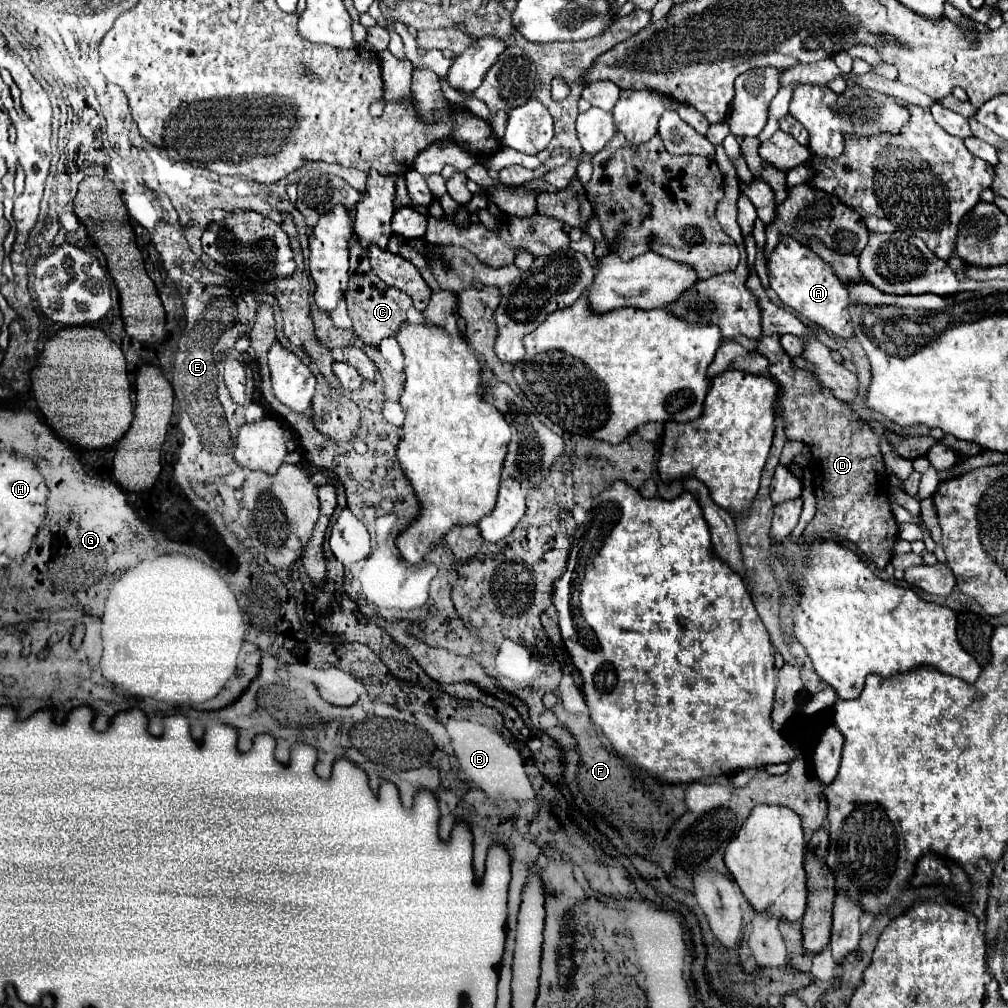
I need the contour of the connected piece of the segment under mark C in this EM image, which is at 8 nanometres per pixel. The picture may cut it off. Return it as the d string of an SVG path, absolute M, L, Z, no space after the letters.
M352 238L350 242L350 284L344 292L344 298L348 302L348 316L352 318L354 332L360 336L360 340L368 346L378 346L382 338L394 336L400 326L406 322L406 312L412 306L412 300L396 290L380 282L380 278L372 272L368 262L368 250L358 244L358 240Z

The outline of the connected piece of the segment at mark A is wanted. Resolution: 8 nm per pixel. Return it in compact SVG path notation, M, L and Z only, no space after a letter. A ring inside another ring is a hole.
M780 238L780 244L772 250L768 258L770 288L780 296L782 304L792 308L808 324L824 328L836 338L850 340L854 336L854 326L850 322L850 296L846 286L832 274L832 268L808 246L800 246L794 238Z

